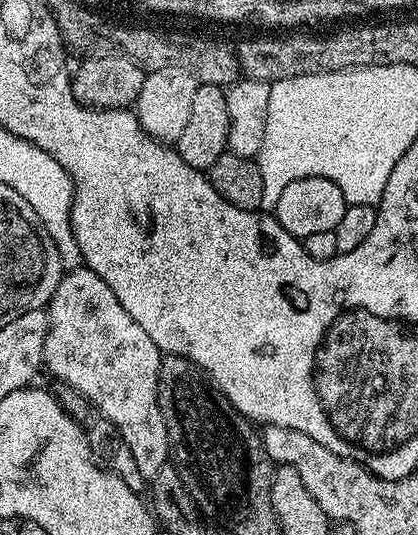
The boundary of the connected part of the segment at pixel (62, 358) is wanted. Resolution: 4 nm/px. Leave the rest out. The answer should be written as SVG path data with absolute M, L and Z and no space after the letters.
M86 267L69 269L64 272L62 279L57 283L57 291L53 291L50 301L45 306L45 312L47 315L47 334L45 335L45 347L43 348L43 365L45 369L48 369L53 376L57 377L58 382L86 397L102 416L107 417L115 425L121 439L128 445L129 451L133 455L133 461L137 463L141 475L147 479L155 477L157 471L161 471L161 467L168 464L171 452L171 445L167 442L165 419L159 410L159 362L161 360L159 348L155 346L153 339L149 339L149 335L145 335L141 323L137 323L137 319L133 319L133 315L129 315L129 311L125 311L125 307L121 307L121 303L117 303L117 295L113 295L113 291L109 291L109 283L105 283L105 279L101 279L101 275L97 275L93 270Z

